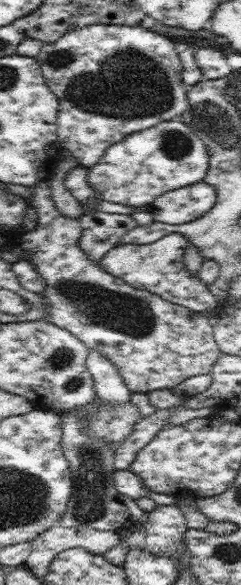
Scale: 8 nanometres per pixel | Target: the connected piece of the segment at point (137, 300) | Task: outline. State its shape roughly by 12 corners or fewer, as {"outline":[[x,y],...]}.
{"outline":[[32,187],[20,237],[48,321],[132,392],[211,374],[206,313],[135,289]]}

